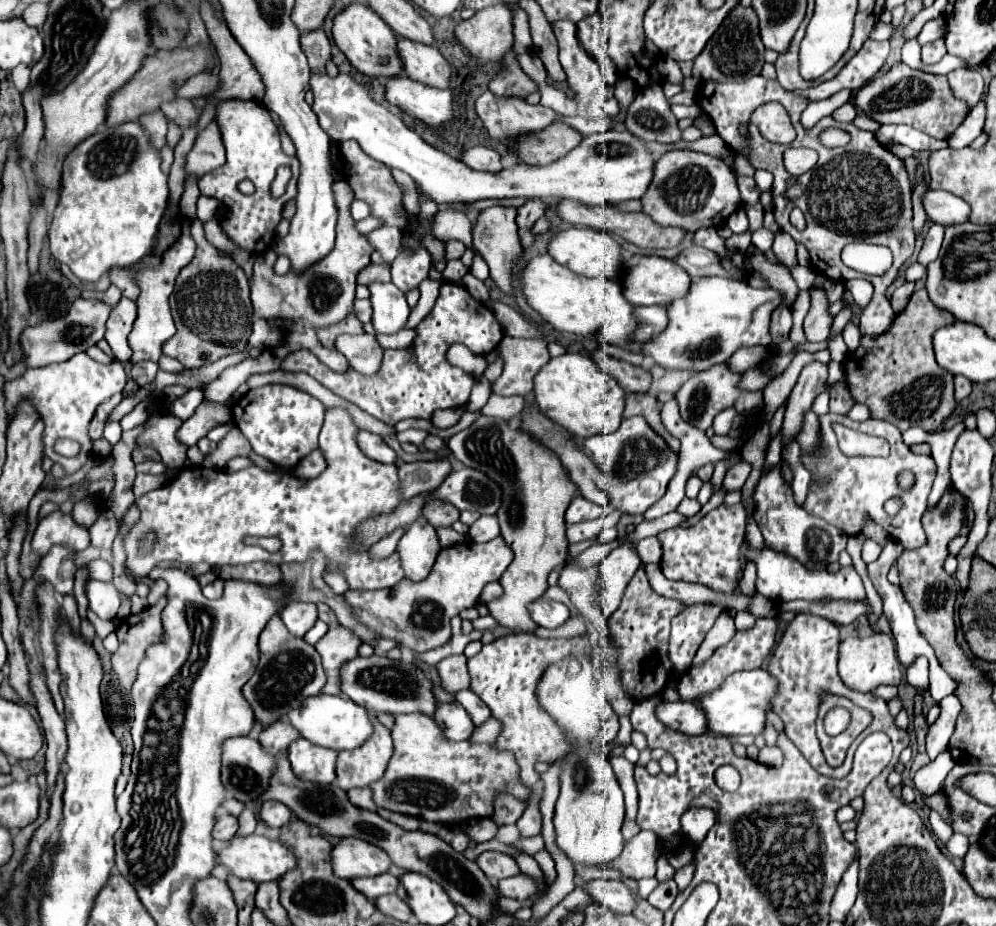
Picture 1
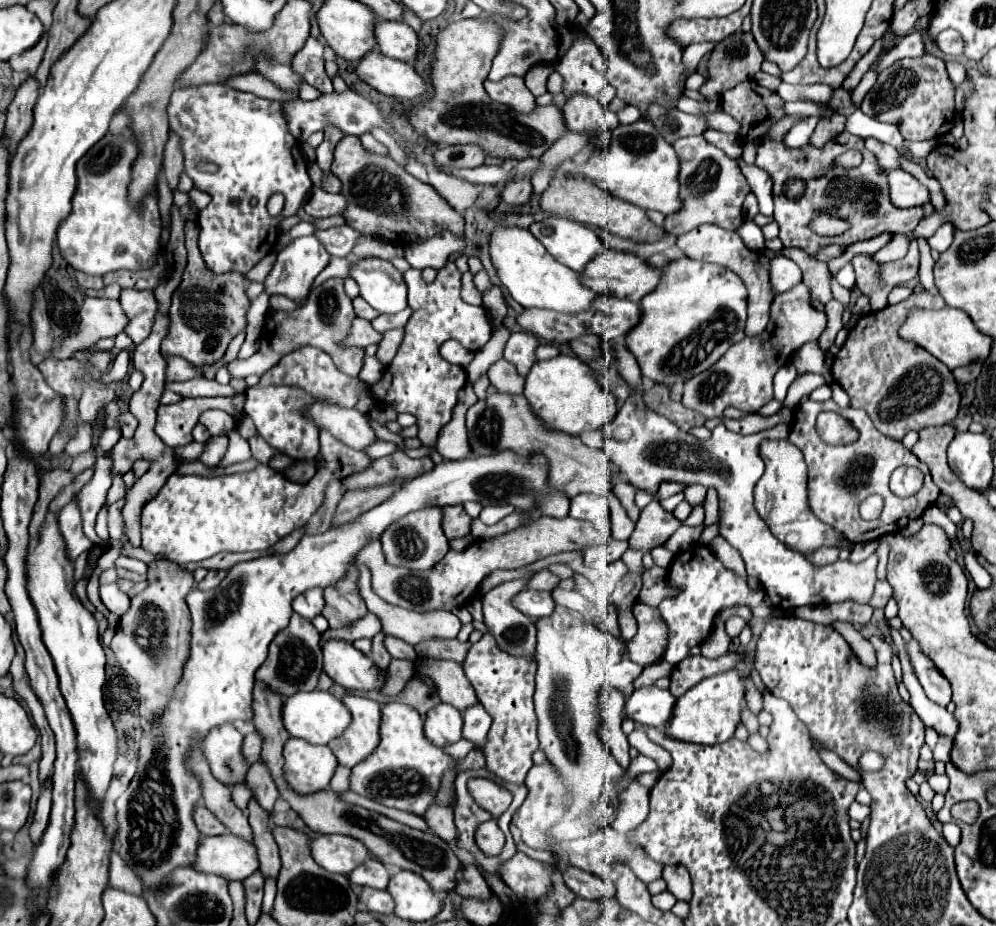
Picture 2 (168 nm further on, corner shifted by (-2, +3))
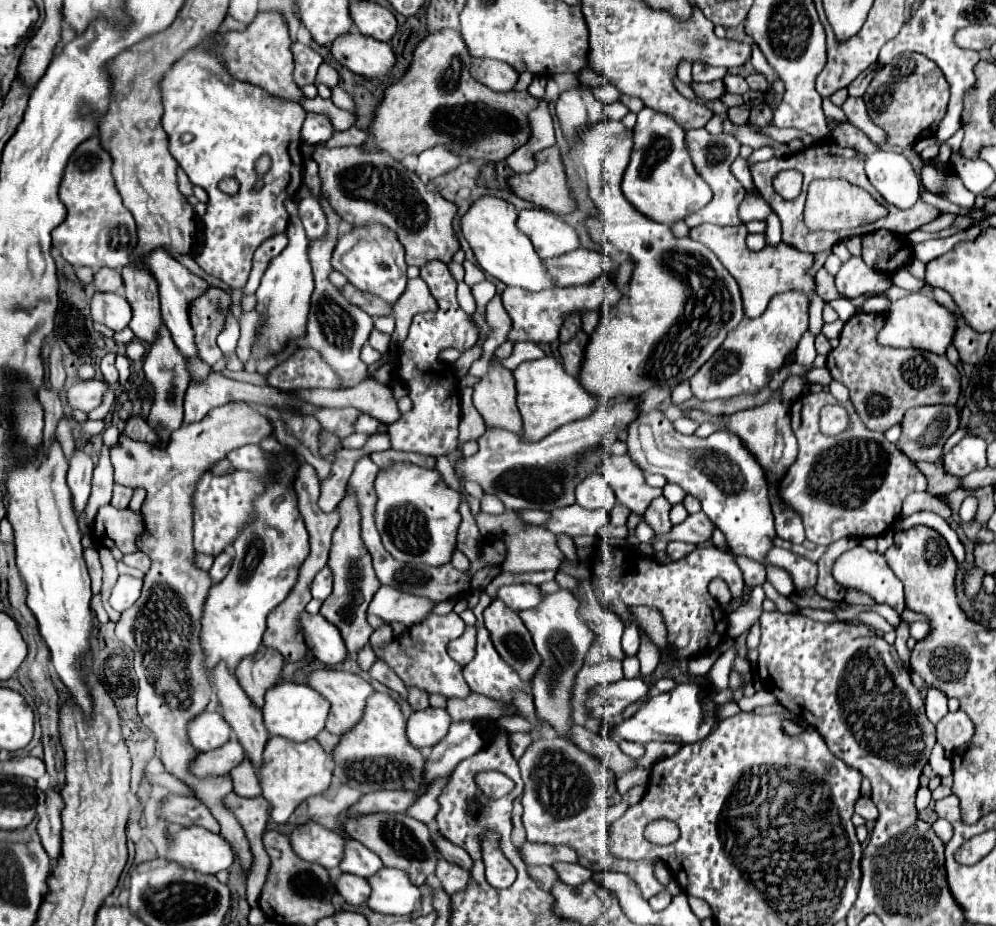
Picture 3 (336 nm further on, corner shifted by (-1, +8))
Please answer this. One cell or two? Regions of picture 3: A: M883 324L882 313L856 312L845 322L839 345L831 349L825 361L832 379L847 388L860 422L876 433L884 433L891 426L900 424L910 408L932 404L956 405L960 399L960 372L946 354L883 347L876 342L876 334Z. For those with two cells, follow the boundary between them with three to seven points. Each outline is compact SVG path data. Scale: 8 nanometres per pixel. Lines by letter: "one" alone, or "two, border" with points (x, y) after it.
A: one

